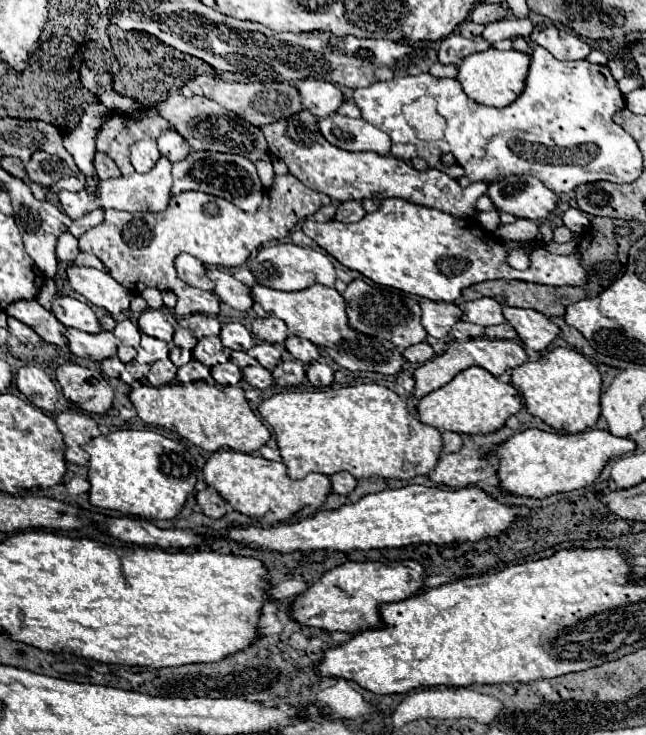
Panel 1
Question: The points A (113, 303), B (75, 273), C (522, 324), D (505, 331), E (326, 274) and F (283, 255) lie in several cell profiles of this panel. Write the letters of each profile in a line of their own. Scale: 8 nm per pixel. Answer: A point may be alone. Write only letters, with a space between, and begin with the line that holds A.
A B
C
D
E F

